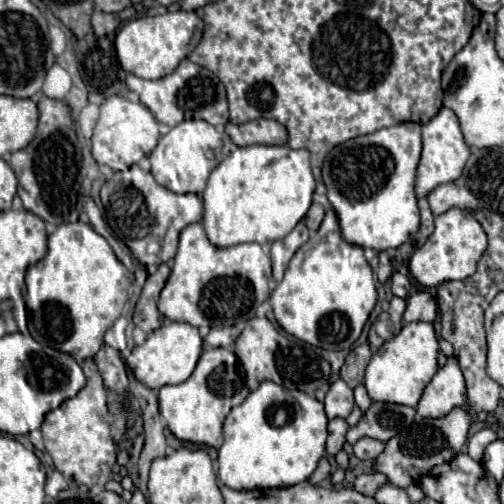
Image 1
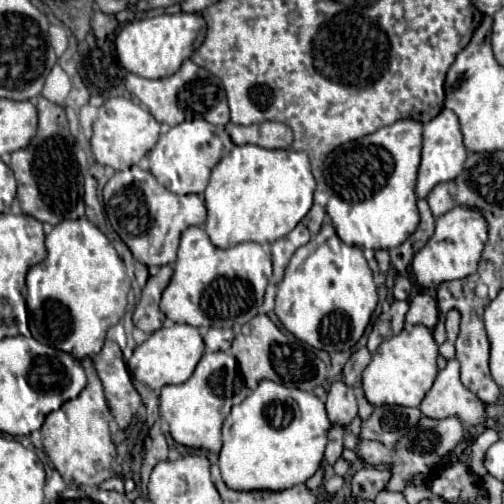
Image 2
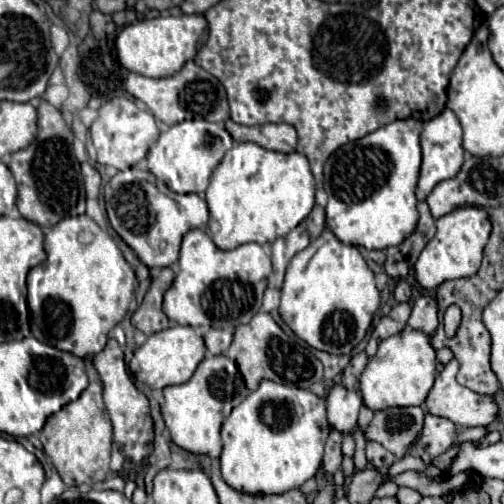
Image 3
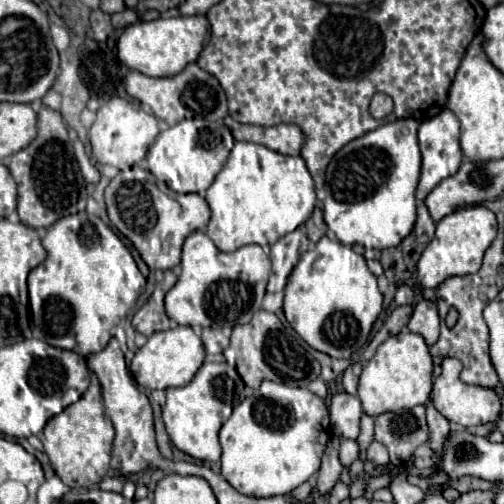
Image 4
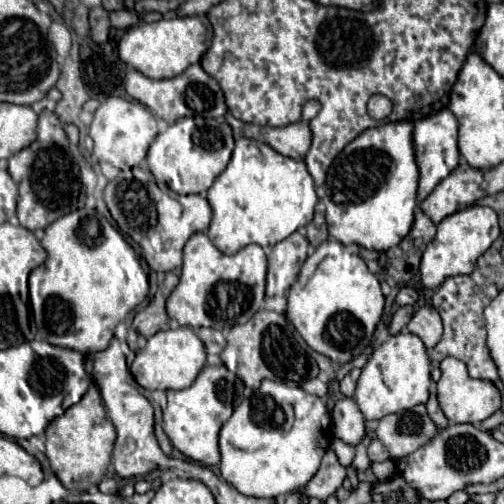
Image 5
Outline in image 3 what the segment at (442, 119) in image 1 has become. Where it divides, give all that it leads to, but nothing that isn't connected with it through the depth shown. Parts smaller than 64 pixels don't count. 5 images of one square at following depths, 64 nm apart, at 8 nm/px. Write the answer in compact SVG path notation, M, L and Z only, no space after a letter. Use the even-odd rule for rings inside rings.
M446 108L446 110L442 110L436 118L428 120L428 122L424 124L424 130L422 130L422 136L420 136L420 144L422 144L422 168L420 168L416 198L418 198L418 200L426 200L426 196L432 192L432 188L434 188L438 182L456 176L456 172L460 170L460 166L462 166L462 162L464 162L462 128L460 128L460 122L458 122L456 114Z

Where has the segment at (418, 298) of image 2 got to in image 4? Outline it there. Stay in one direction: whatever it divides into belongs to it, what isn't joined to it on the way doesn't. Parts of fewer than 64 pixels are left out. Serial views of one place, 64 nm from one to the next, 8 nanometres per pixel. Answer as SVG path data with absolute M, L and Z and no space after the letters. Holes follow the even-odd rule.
M420 300L414 306L414 314L408 322L408 328L420 334L428 344L434 344L440 336L440 318L436 312L436 304L432 300Z

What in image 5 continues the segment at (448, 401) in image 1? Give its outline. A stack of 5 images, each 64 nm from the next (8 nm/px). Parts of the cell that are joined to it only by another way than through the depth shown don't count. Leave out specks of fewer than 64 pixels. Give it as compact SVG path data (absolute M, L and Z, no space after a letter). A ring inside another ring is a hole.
M448 356L440 362L440 370L442 370L442 376L436 382L436 396L438 396L438 404L444 412L444 416L450 422L454 422L454 424L478 424L478 422L486 420L488 416L492 416L500 408L500 392L496 390L496 386L492 382L486 382L486 380L470 378L464 362Z

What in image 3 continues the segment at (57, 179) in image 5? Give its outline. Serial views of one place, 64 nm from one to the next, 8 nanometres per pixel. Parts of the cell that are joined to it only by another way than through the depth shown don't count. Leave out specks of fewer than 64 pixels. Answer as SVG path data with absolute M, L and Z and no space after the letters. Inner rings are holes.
M42 100L38 106L38 130L40 132L36 134L36 140L28 148L12 154L10 170L18 184L16 204L20 214L38 226L54 226L62 218L76 216L76 200L82 174L72 150L74 134L64 122L60 110L46 100Z

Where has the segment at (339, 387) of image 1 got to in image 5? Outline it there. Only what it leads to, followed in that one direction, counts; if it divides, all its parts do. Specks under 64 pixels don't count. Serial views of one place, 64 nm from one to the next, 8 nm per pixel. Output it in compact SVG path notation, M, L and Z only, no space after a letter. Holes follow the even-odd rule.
M340 398L332 408L332 434L356 446L364 438L364 416L354 398Z

